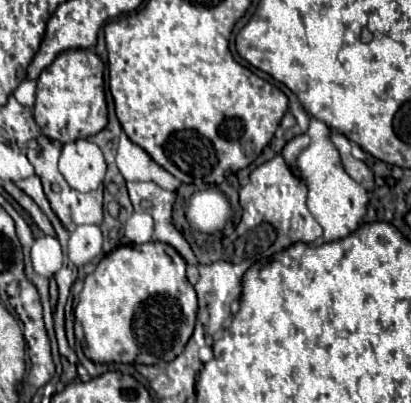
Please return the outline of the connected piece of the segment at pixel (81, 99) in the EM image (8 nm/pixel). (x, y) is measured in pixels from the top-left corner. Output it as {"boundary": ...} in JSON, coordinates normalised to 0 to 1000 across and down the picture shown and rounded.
{"boundary":[[[217,122],[153,127],[119,166],[95,186],[90,251],[80,290],[105,335],[139,355],[168,355],[236,335],[260,310],[260,256],[251,211],[251,151]]]}

